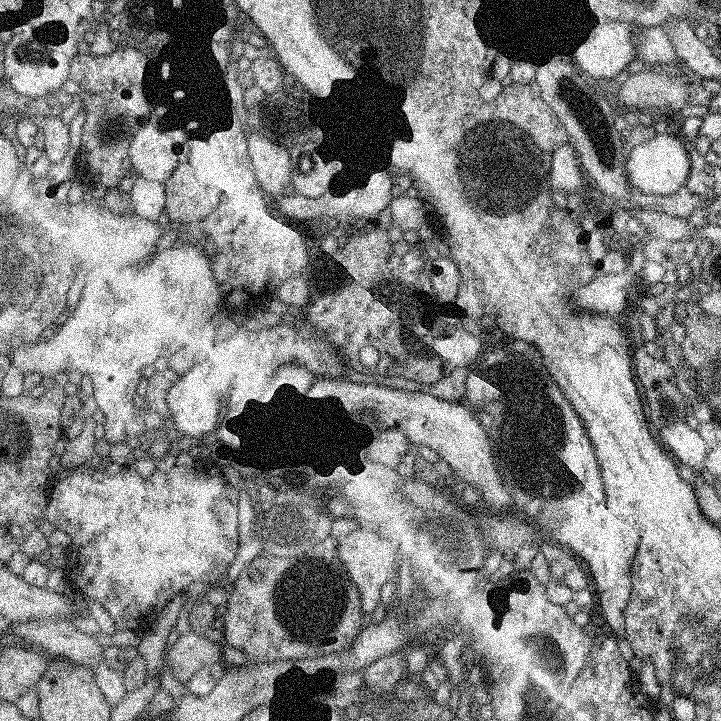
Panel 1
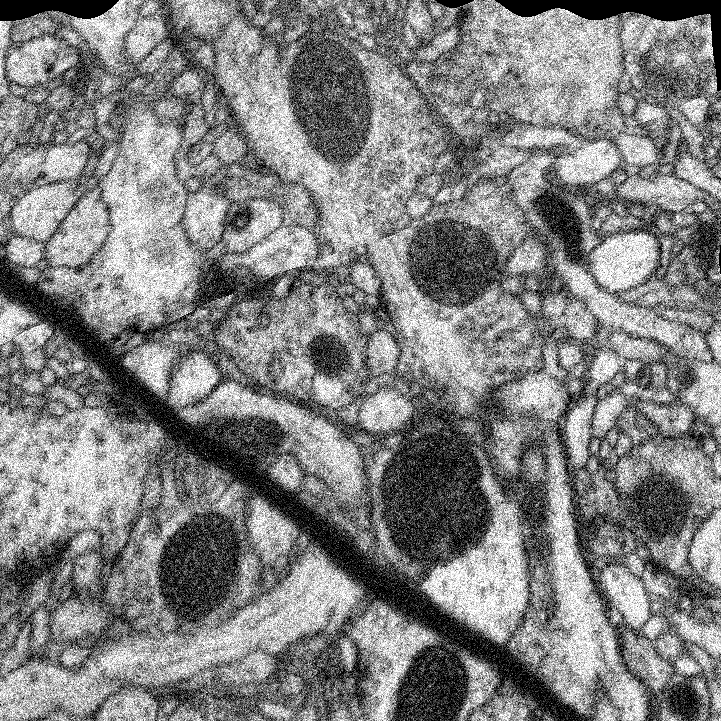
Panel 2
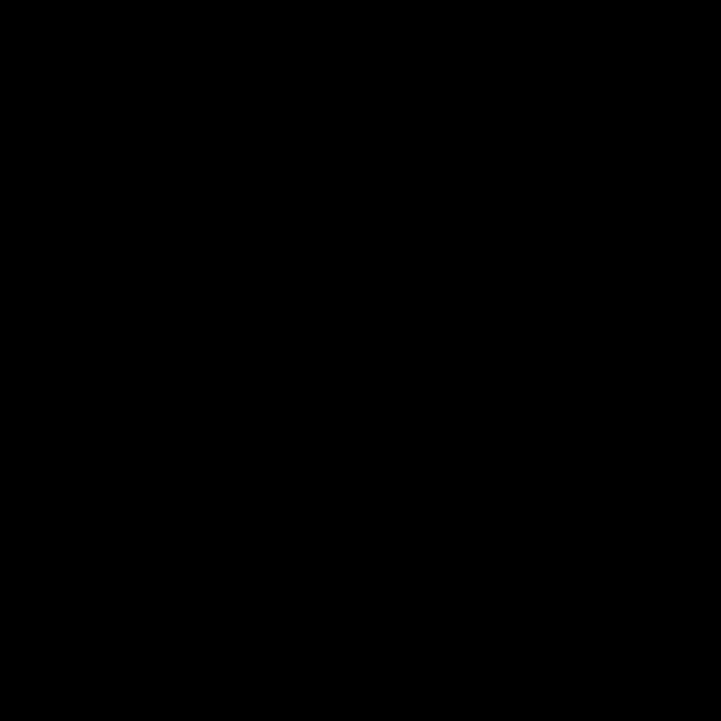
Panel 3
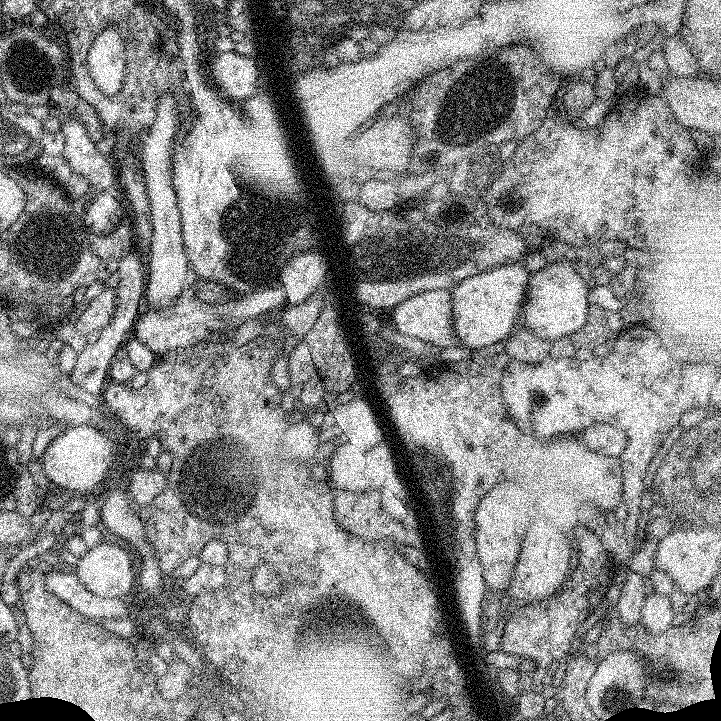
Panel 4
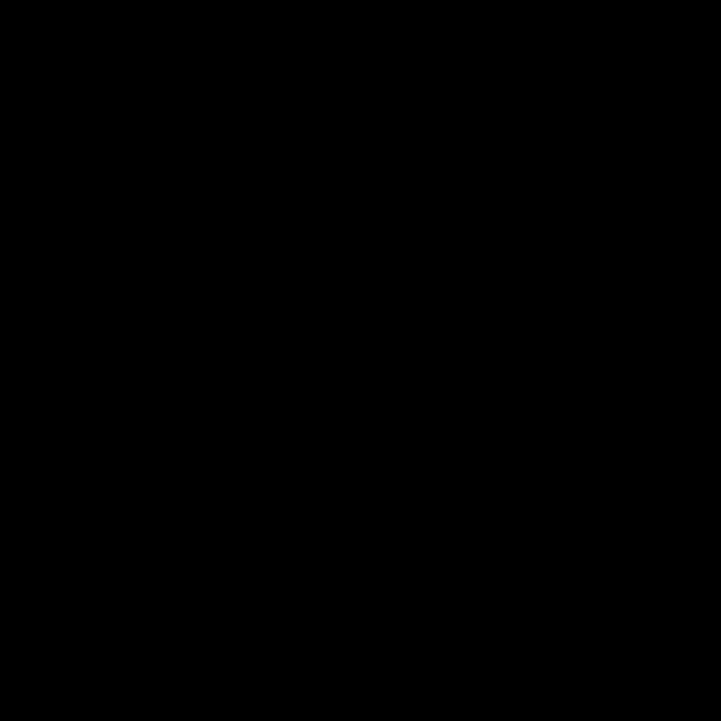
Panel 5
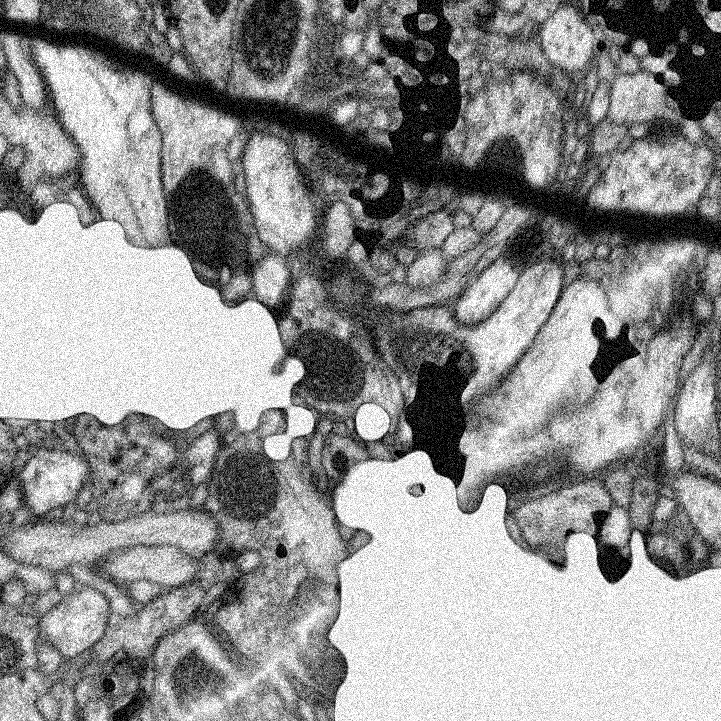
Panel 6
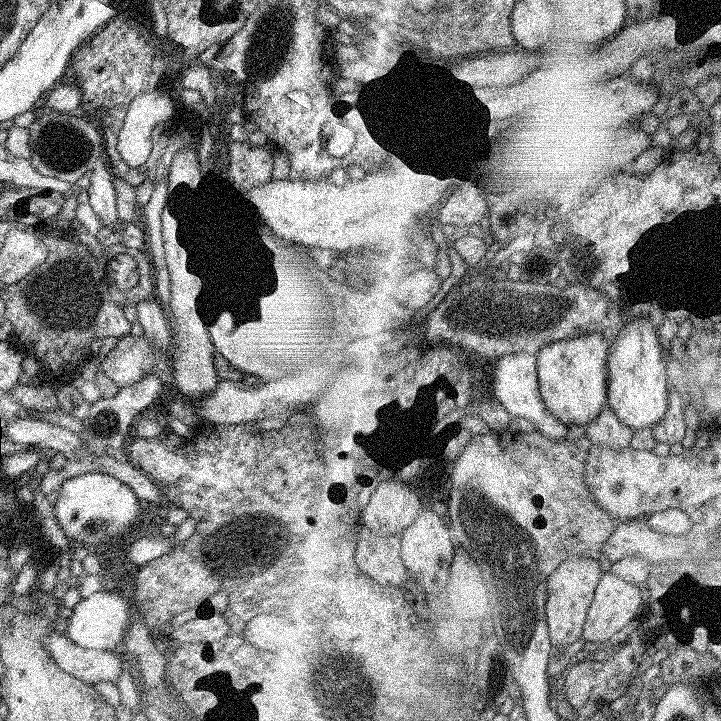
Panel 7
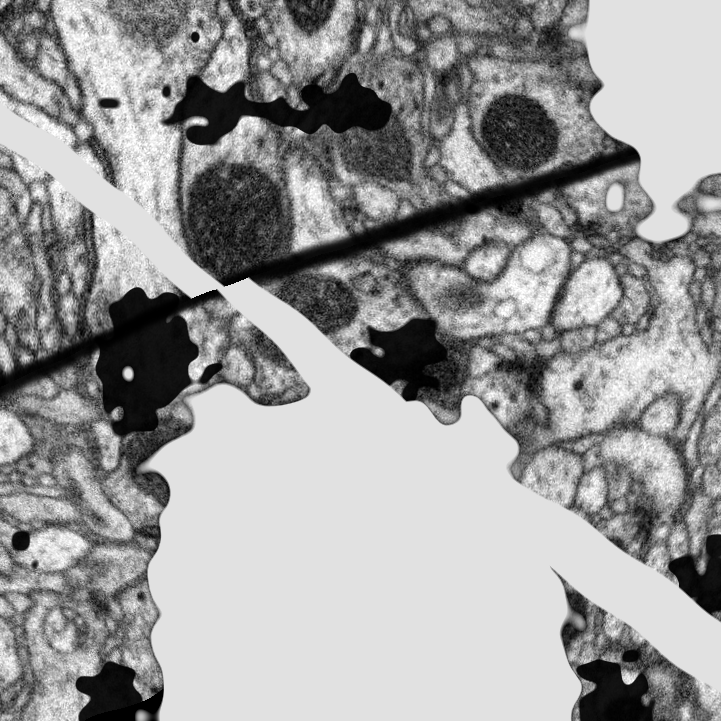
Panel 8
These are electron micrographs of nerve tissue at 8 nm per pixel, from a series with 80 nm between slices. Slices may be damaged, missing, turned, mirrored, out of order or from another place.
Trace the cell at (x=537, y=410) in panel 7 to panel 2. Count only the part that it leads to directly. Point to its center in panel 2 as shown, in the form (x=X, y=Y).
(x=193, y=377)

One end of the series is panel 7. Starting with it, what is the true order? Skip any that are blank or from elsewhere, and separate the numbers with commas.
7, 4, 2, 1, 8, 6

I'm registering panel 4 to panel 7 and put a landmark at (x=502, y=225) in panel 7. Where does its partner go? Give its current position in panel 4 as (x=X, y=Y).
(x=418, y=164)

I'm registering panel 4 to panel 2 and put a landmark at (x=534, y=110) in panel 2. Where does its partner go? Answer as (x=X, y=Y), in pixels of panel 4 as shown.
(x=107, y=650)

